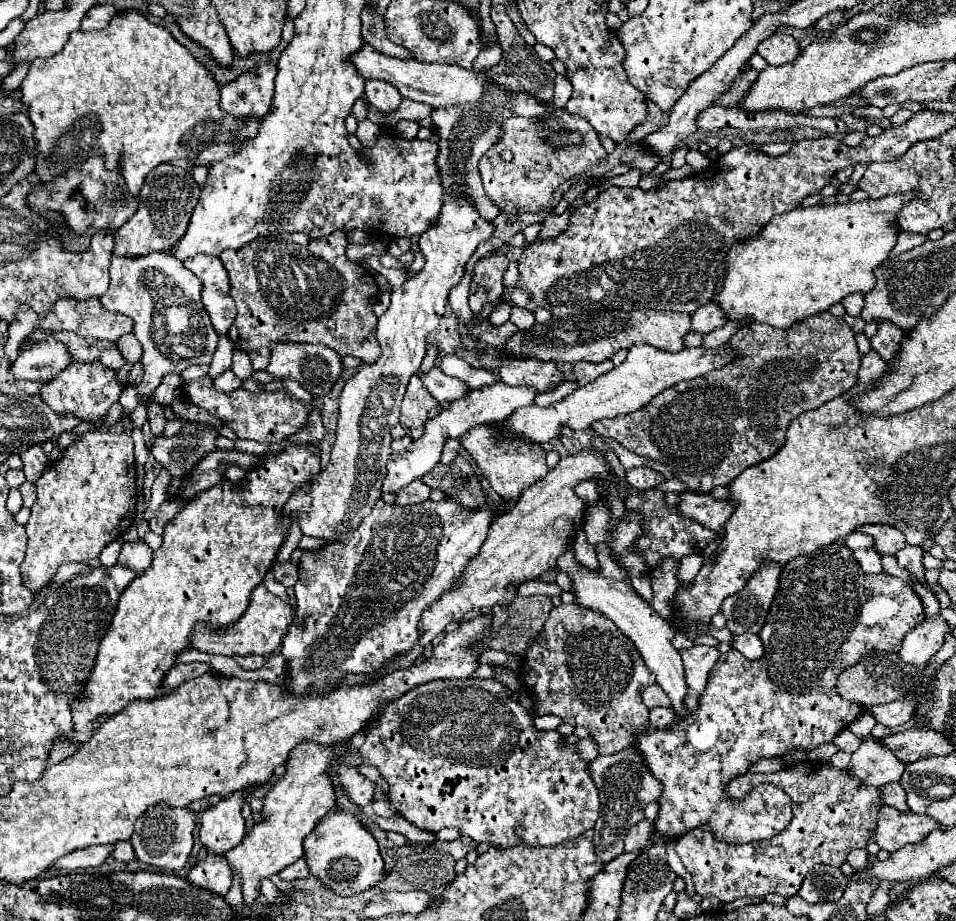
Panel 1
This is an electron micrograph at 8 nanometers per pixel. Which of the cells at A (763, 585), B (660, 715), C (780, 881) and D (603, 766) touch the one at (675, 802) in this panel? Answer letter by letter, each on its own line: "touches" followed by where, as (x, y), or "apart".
A: touches (772, 601)
B: touches (662, 729)
C: touches (742, 799)
D: touches (651, 771)

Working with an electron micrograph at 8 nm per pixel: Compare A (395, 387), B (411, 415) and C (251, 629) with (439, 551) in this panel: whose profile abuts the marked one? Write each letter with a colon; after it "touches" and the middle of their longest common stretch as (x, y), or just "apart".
A: touches (366, 515)
B: apart
C: touches (289, 625)

